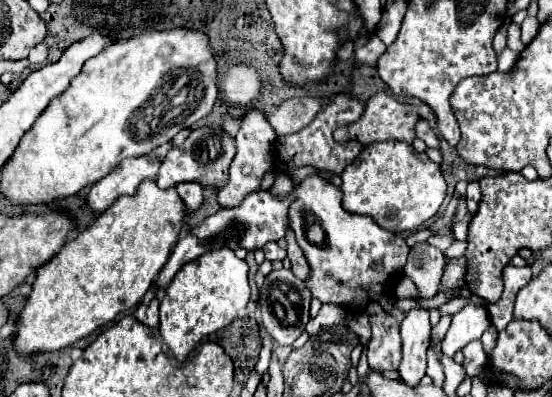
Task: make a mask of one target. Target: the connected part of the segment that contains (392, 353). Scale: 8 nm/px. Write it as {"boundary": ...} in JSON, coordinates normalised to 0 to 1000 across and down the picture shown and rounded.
{"boundary":[[[562,441],[536,466],[536,506],[525,521],[525,572],[536,592],[543,627],[562,668],[554,723],[580,763],[601,763],[634,783],[659,783],[670,798],[674,854],[663,874],[667,919],[674,935],[721,929],[728,904],[725,814],[736,798],[717,773],[717,748],[699,733],[710,698],[732,693],[732,668],[743,622],[736,607],[692,572],[670,547],[638,542],[620,526],[620,481],[601,461]]]}

